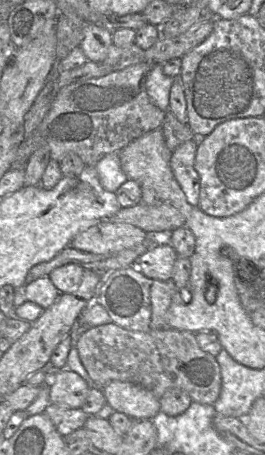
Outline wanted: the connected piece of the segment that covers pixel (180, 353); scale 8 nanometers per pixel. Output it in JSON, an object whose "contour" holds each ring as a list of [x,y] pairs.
{"contour":[[[115,323],[87,328],[77,337],[78,354],[95,384],[130,382],[151,391],[157,398],[171,388],[185,391],[192,401],[214,405],[221,391],[221,370],[215,356],[203,351],[195,333],[164,327],[132,331]]]}

